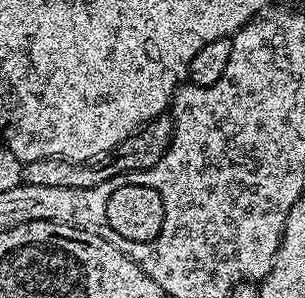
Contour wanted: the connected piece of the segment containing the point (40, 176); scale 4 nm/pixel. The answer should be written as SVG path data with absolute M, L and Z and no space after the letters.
M164 112L158 118L147 123L142 130L133 136L121 140L110 156L92 158L90 162L70 162L64 158L46 158L26 163L25 182L28 186L43 188L93 188L97 184L105 184L118 174L132 174L138 170L148 170L161 160L161 156L171 147L171 137L175 135L175 123L170 113Z

